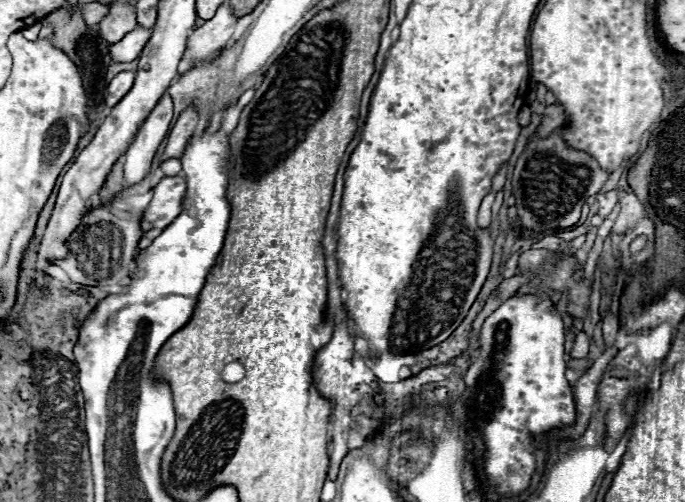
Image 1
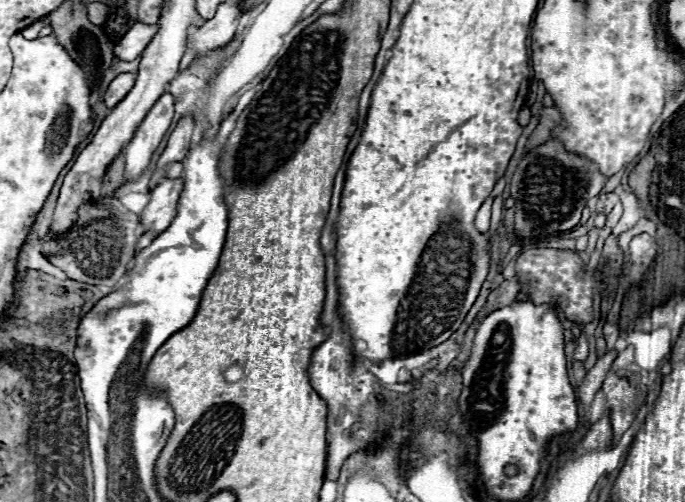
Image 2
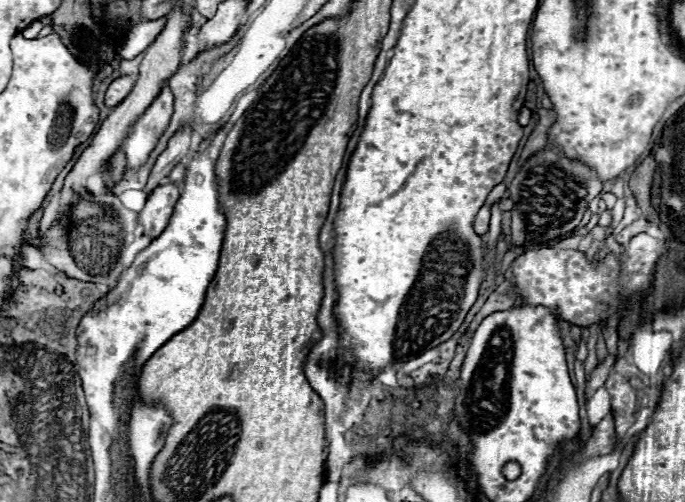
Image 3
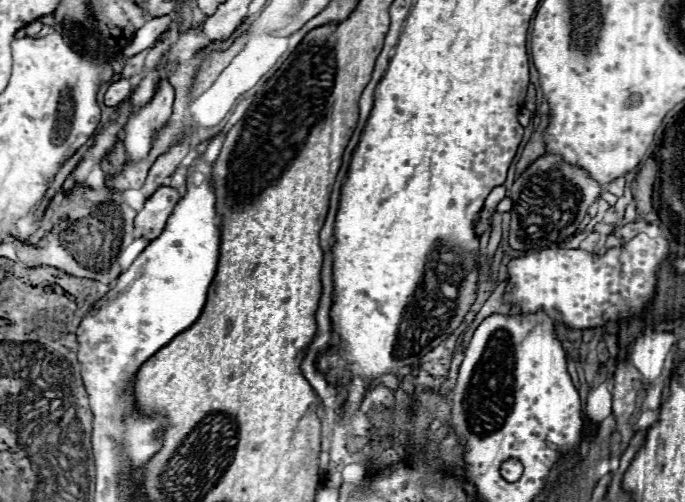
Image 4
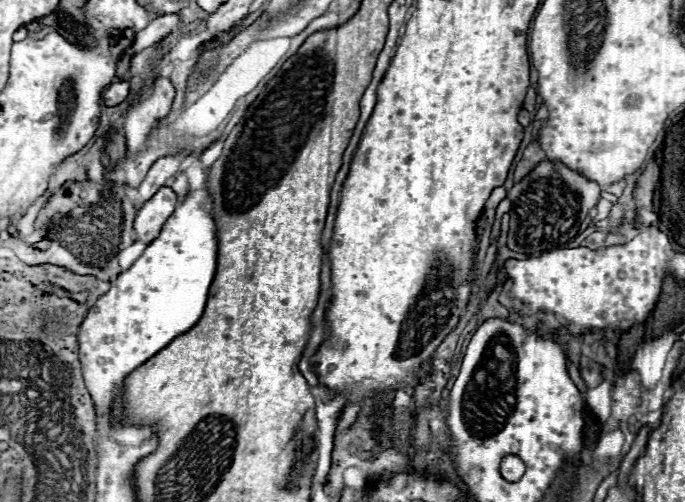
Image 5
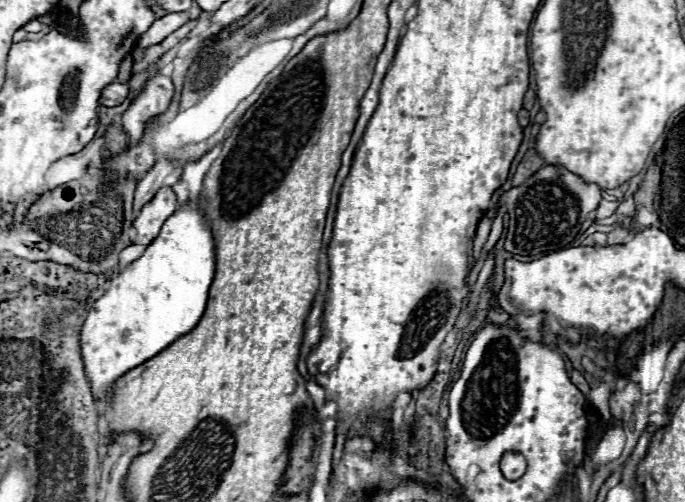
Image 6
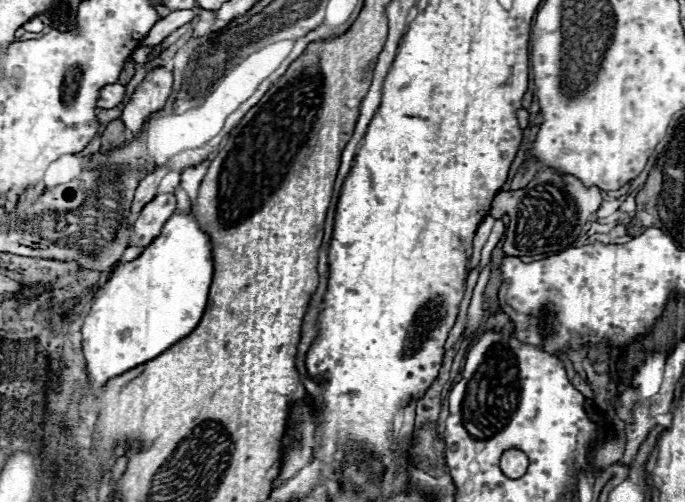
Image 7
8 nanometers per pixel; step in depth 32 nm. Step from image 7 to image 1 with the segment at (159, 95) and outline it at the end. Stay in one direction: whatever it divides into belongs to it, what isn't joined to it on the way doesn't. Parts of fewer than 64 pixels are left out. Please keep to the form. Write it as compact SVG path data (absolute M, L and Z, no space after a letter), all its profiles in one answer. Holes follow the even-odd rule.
M164 96L156 104L156 108L150 112L150 116L142 124L142 128L138 130L134 144L126 150L126 156L124 156L126 186L138 184L150 172L152 158L154 158L160 142L164 140L164 136L170 128L170 122L172 122L172 100L168 96Z

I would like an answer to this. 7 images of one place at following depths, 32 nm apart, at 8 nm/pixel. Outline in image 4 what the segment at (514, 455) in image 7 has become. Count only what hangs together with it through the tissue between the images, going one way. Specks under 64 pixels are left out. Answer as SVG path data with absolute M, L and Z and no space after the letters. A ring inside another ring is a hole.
M506 460L506 462L502 464L502 476L504 476L506 480L510 480L510 482L518 480L518 478L522 476L522 464L520 464L518 460Z

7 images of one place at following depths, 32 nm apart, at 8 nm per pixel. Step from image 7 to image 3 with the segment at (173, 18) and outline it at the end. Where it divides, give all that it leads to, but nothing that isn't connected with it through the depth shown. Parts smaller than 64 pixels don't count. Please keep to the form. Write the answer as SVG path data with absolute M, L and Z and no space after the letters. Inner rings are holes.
M164 18L154 20L154 22L140 22L126 34L124 42L116 48L116 54L122 60L136 58L140 52L144 52L154 42L154 36L158 36L158 32L162 30L162 24L164 24Z

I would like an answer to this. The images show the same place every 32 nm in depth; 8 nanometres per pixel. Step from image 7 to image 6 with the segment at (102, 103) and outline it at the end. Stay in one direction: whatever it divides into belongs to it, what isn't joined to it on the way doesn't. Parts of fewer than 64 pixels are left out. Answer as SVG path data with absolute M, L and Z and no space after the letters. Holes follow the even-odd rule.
M112 82L108 84L104 90L102 90L102 98L100 102L104 106L118 106L124 98L128 96L128 84L118 84L118 82Z

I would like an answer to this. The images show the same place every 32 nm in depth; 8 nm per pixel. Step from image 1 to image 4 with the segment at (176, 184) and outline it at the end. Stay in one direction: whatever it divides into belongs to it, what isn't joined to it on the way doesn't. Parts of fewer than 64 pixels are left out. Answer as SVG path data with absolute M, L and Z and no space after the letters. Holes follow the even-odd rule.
M160 186L144 204L144 208L136 216L136 228L140 228L140 234L148 240L154 240L160 236L160 232L166 226L166 220L170 218L174 204L180 200L180 194L172 186Z

